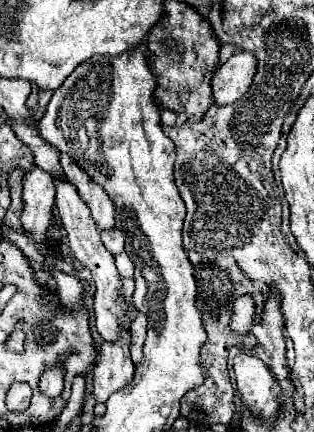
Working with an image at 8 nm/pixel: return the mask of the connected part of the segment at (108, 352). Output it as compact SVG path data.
M127 302L125 322L119 324L119 338L115 342L103 340L99 346L99 356L93 366L93 396L97 403L105 403L117 388L127 384L129 376L133 376L135 366L129 356L129 326L133 314L135 306Z

